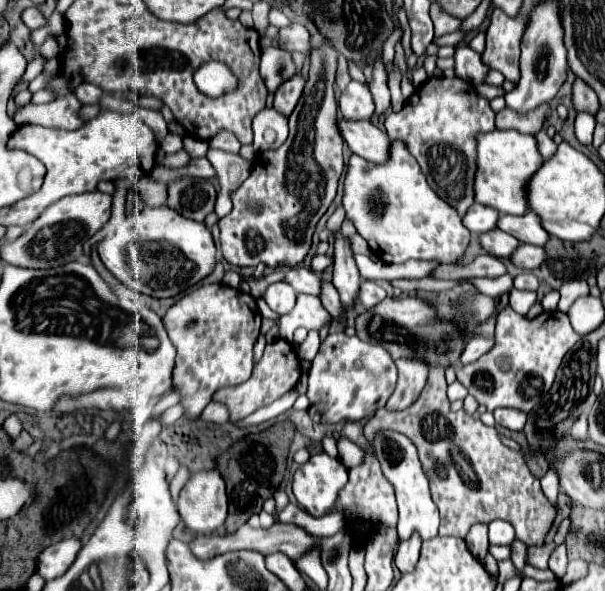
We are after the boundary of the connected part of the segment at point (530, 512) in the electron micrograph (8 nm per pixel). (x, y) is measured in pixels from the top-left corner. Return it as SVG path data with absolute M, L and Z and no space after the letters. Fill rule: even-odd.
M442 367L430 369L428 383L416 405L404 411L378 409L368 419L364 435L366 439L374 439L376 433L386 429L406 435L416 445L422 469L430 481L432 501L440 509L440 535L466 537L468 529L476 523L504 519L514 527L516 539L522 543L544 545L556 517L556 505L542 493L540 481L528 469L522 453L502 445L494 427L484 425L478 417L464 411L450 411ZM458 451L468 463L450 463L450 455Z

